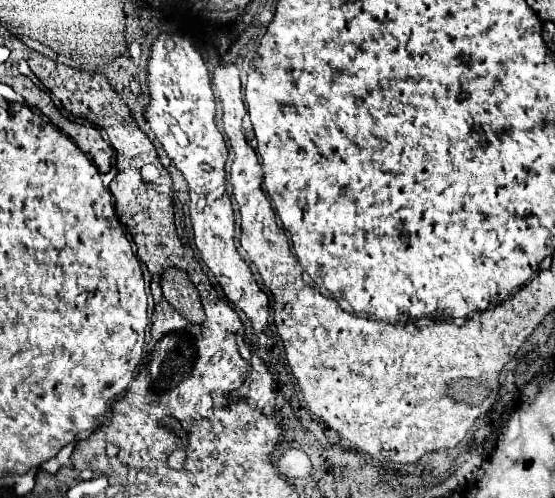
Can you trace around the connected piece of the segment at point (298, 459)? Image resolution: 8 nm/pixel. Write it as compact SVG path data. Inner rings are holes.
M289 449L281 455L279 463L279 473L285 477L305 477L311 473L311 463L309 457L301 449Z

